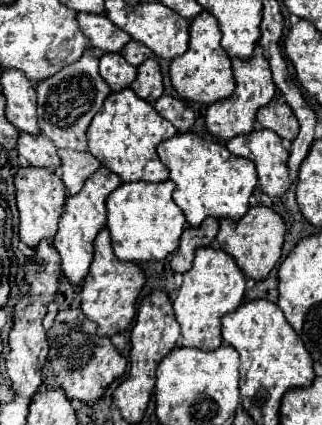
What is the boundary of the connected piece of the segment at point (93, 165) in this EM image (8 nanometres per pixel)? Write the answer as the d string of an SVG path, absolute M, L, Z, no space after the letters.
M59 150L59 158L61 158L61 178L63 184L67 186L69 196L75 196L75 192L83 188L83 182L87 182L87 178L91 178L91 174L95 174L95 170L99 170L101 166L97 158L91 156L89 152Z

